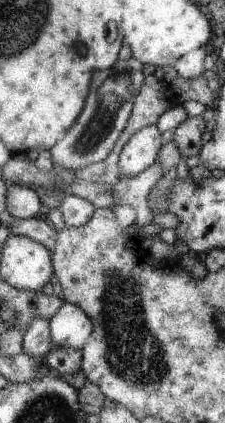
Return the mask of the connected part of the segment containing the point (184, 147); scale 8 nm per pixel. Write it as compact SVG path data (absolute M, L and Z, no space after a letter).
M200 115L184 119L174 130L174 146L178 148L181 156L194 156L200 152L202 145L202 134L206 130L206 121Z

